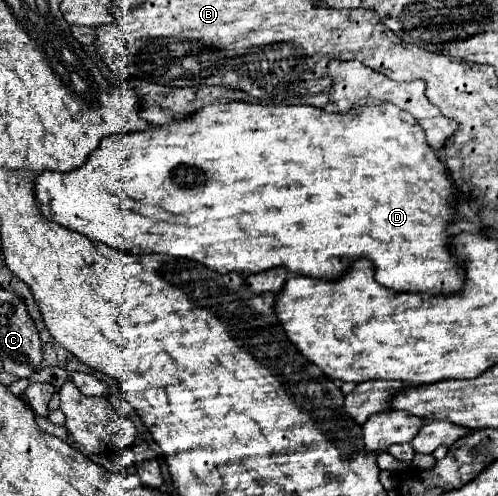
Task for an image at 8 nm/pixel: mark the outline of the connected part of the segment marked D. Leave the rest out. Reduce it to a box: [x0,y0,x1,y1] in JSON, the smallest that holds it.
[34,99,466,293]

